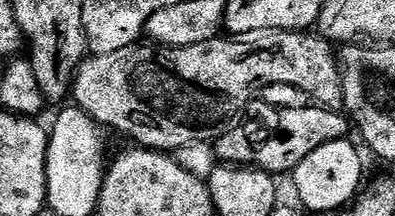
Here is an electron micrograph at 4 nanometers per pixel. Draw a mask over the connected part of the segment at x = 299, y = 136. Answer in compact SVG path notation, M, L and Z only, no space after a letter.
M307 103L304 109L259 109L244 125L237 125L219 134L213 145L216 158L228 165L246 165L263 169L272 175L290 174L305 158L313 155L317 147L325 147L325 143L344 140L348 136L347 125L349 129L348 118L342 112L324 109L314 103Z

